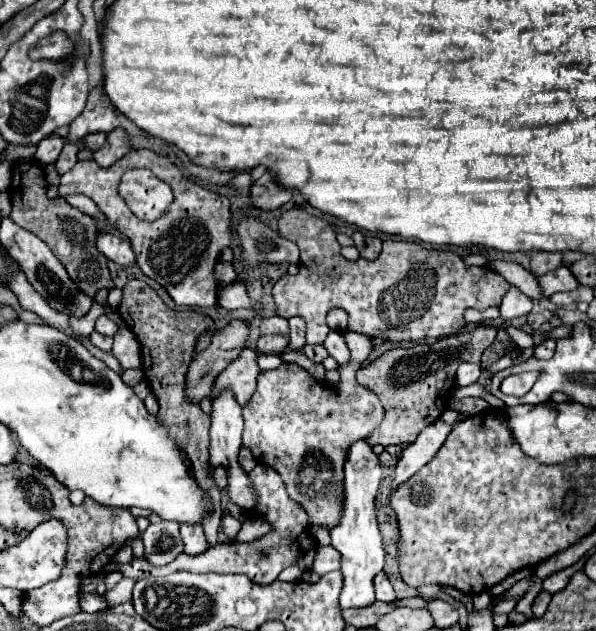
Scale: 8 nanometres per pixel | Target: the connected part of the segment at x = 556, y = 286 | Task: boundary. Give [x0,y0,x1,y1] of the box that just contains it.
[538,266,578,298]

